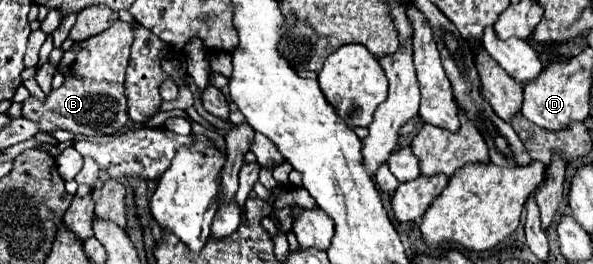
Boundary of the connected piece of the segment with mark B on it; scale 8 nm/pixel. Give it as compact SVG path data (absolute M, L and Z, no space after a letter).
M118 20L106 32L74 44L70 52L64 52L58 66L58 70L66 76L64 84L58 90L52 90L46 102L36 100L34 96L26 98L22 116L38 122L40 130L48 134L52 134L56 128L82 134L84 138L96 138L100 134L118 132L128 122L124 78L130 60L132 40L134 28Z

